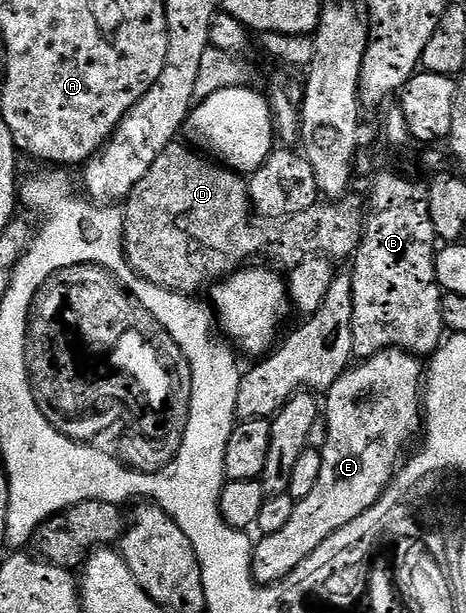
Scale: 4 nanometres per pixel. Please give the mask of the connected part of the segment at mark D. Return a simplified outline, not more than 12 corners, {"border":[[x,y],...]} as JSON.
{"border":[[153,162],[122,208],[134,274],[194,296],[262,251],[350,260],[355,193],[263,225],[242,174]]}

